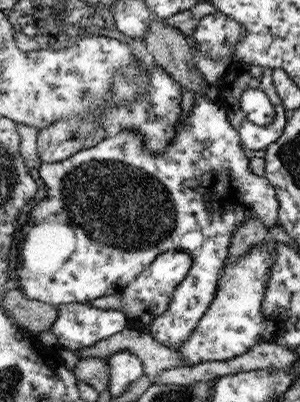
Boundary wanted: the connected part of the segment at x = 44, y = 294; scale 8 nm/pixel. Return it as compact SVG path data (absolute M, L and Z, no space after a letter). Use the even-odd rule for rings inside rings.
M196 94L195 102L188 116L184 116L184 113L181 112L179 118L184 118L184 122L179 119L179 123L176 125L177 137L165 149L165 153L151 153L145 147L143 135L139 131L124 129L112 136L107 135L99 144L83 149L75 153L75 155L67 157L64 161L57 161L56 163L42 162L39 168L40 177L46 186L46 190L48 190L48 197L43 201L38 201L36 207L28 215L28 221L26 221L26 227L24 227L26 241L24 247L20 245L18 267L16 268L18 288L25 293L28 299L35 299L41 303L58 307L64 305L64 303L91 303L100 296L120 295L131 281L138 279L140 272L146 271L147 267L156 259L156 256L168 250L180 250L188 252L194 258L193 267L186 277L188 280L188 307L186 307L186 313L188 313L190 331L195 332L204 313L207 313L208 309L211 308L212 300L215 299L219 275L223 265L228 261L230 241L232 241L234 233L238 231L238 228L244 222L247 222L247 219L252 217L260 218L260 221L267 229L270 229L279 221L279 201L275 187L268 182L268 179L251 172L249 159L244 154L245 148L242 138L235 130L235 126L232 126L227 119L226 108L216 104L205 95Z

